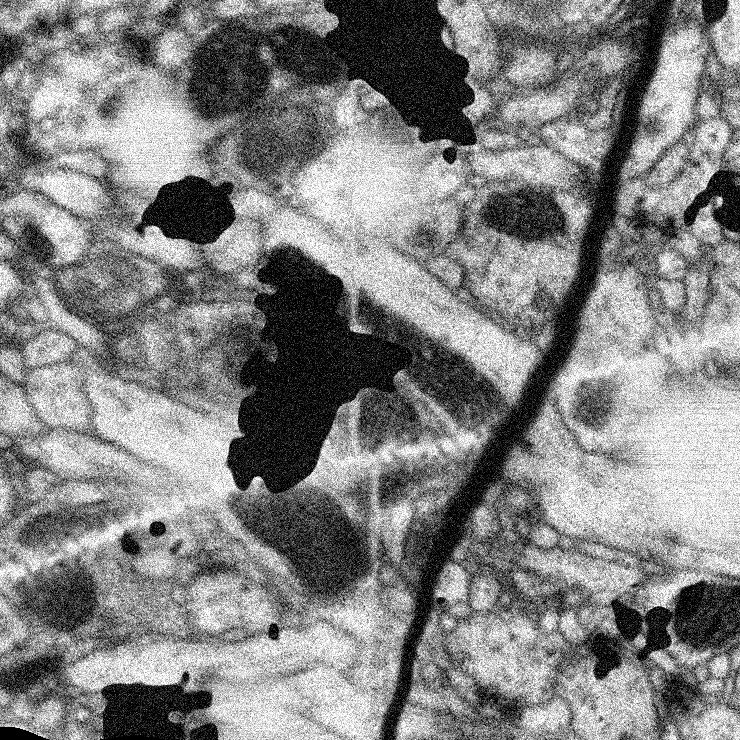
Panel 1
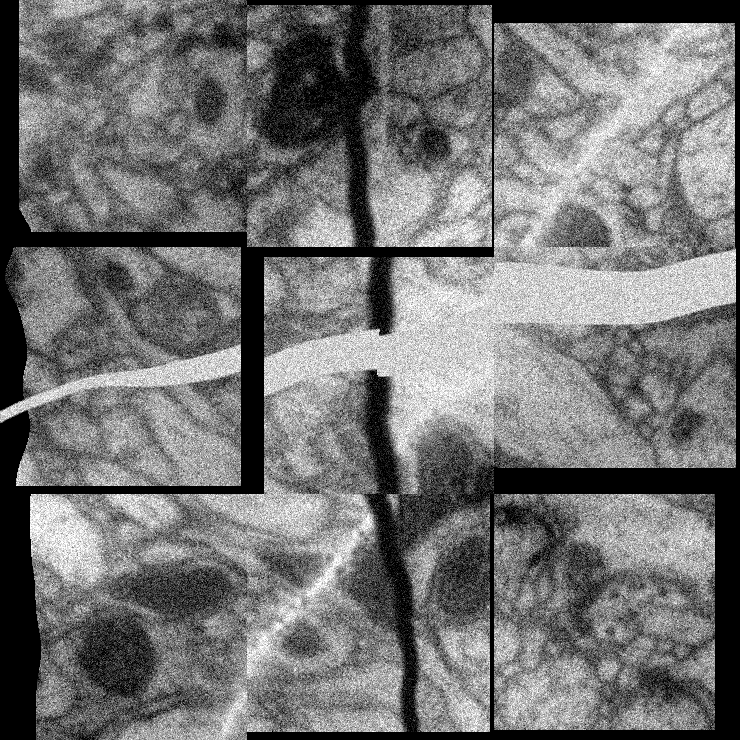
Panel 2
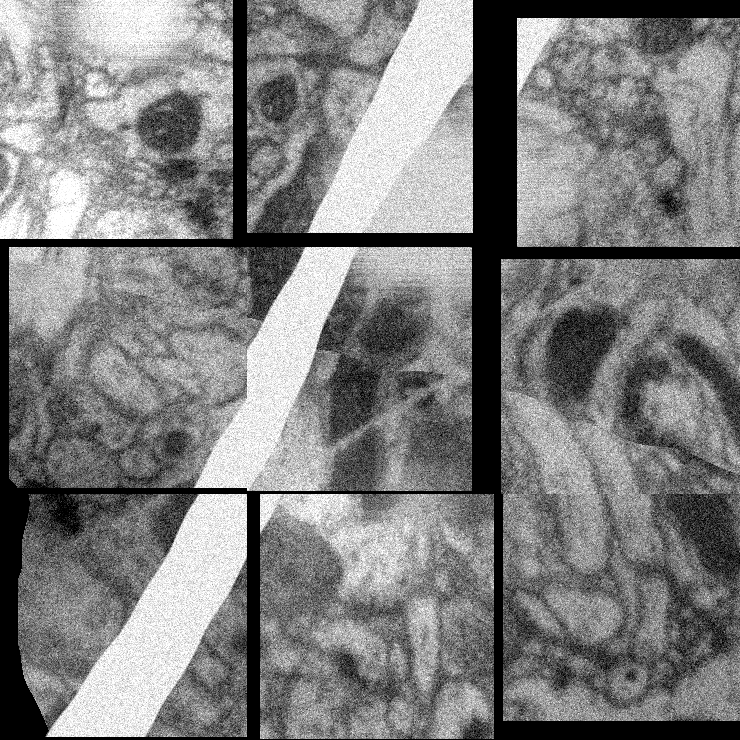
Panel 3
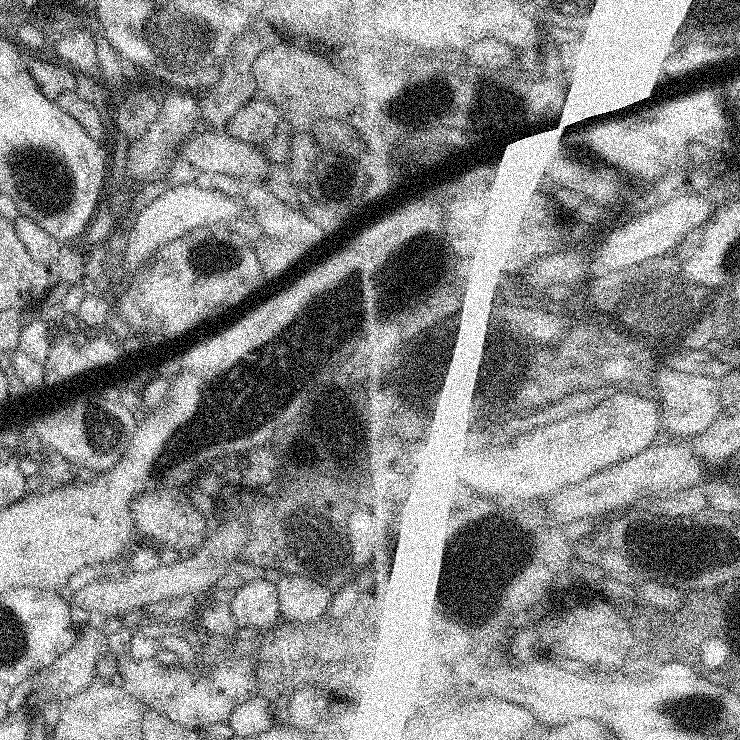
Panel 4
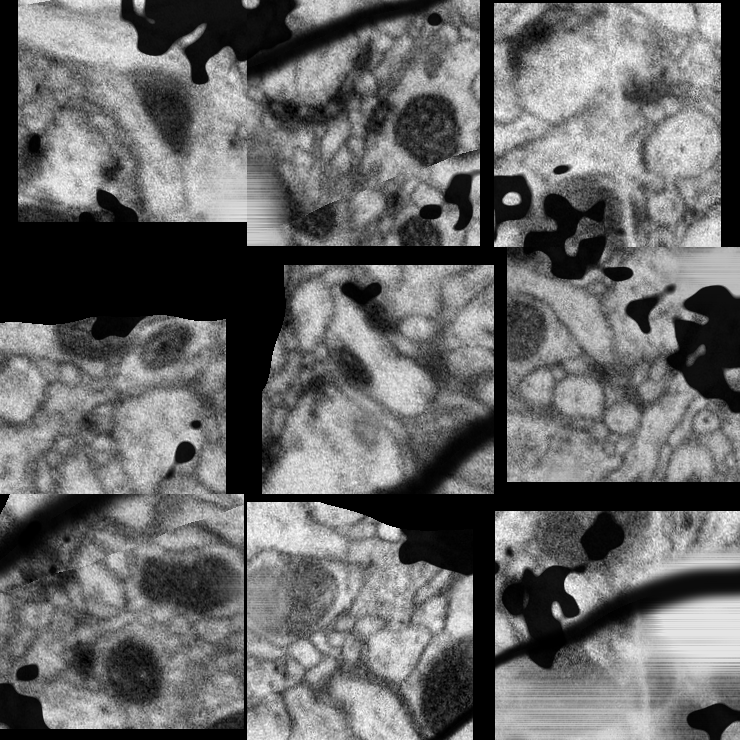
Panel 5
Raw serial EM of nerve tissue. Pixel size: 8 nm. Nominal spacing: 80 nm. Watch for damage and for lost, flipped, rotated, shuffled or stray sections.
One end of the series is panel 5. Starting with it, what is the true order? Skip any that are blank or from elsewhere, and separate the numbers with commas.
5, 3, 4, 1, 2

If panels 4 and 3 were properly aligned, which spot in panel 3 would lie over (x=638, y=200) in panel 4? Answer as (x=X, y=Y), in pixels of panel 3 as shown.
(x=392, y=678)

